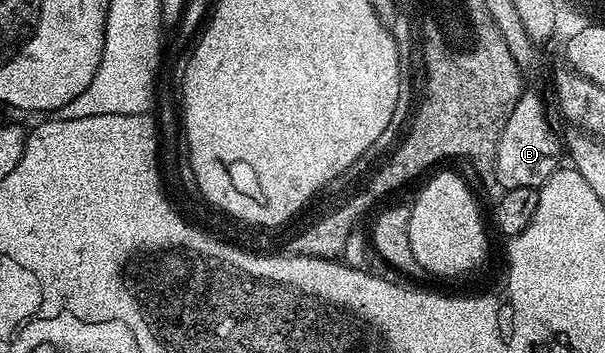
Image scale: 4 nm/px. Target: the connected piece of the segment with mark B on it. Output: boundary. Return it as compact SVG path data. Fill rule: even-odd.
M530 90L523 91L512 114L508 114L508 122L504 122L504 130L496 146L494 173L498 179L498 188L541 188L544 182L548 182L550 175L558 171L558 155L561 157L563 152L563 141L554 133L541 98Z

